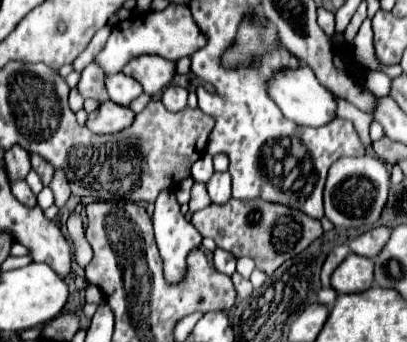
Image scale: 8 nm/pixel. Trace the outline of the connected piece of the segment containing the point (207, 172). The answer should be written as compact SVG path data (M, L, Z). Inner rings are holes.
M205 153L203 157L199 157L193 167L191 167L191 177L197 181L197 183L207 183L207 179L211 179L213 175L213 161L211 161L211 155Z

